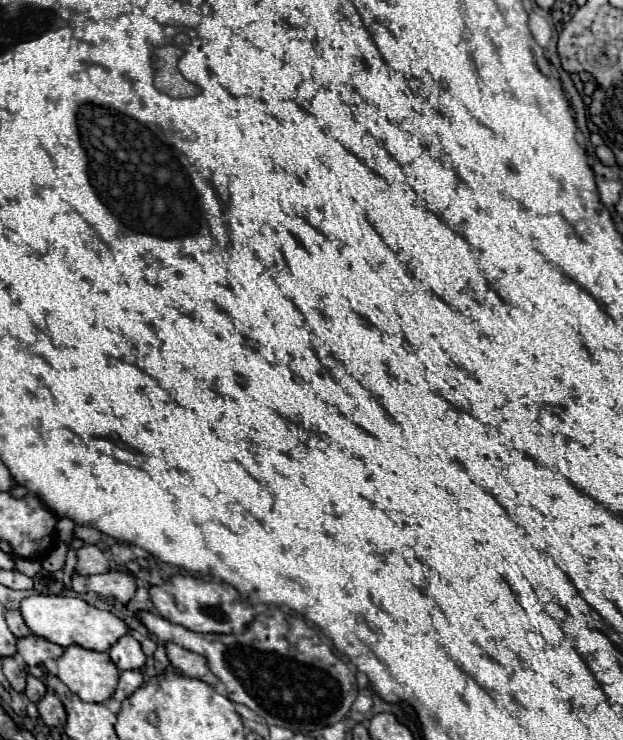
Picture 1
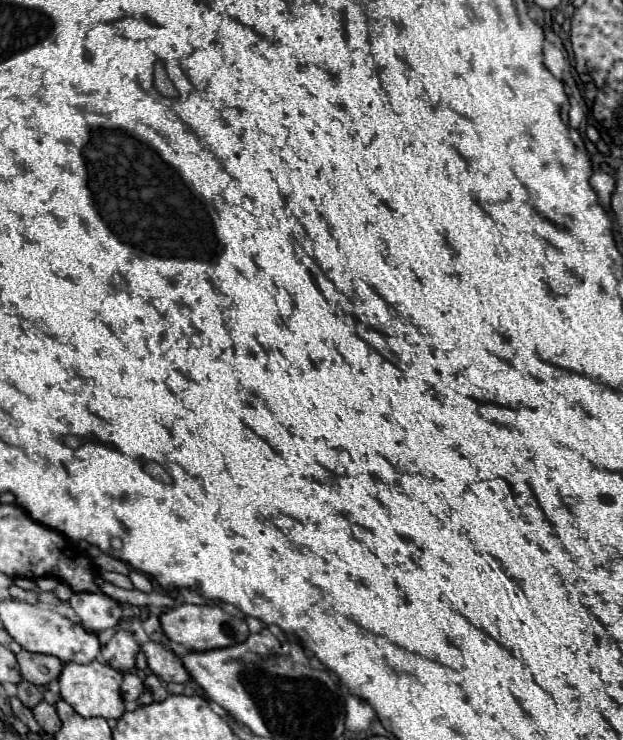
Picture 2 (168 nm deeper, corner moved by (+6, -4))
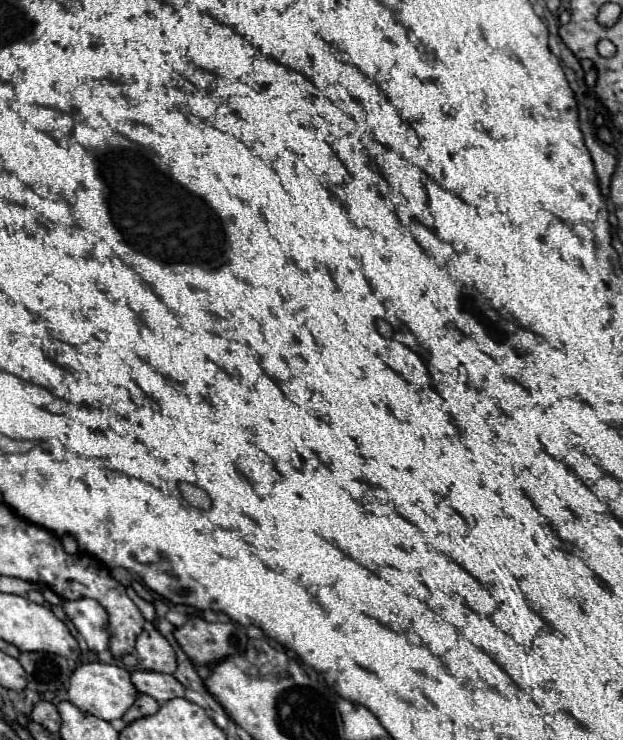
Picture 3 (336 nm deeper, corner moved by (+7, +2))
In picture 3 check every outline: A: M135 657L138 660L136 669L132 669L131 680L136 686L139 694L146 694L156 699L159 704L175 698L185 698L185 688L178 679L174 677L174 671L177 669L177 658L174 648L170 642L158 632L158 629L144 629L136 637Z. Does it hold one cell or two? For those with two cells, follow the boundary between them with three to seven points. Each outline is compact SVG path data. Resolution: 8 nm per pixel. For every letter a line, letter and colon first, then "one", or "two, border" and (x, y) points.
A: two, border (138, 668), (156, 671), (173, 674)

